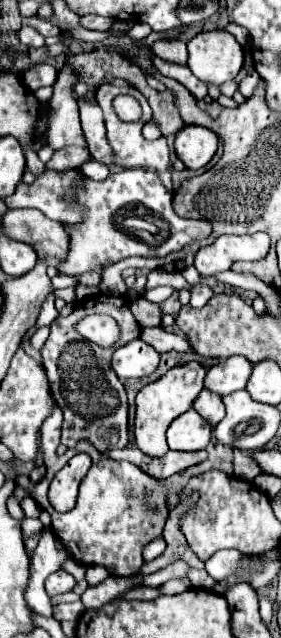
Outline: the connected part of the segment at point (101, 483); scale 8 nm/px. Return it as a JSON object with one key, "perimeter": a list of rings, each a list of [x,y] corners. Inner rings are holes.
{"perimeter":[[[81,439],[75,449],[69,449],[65,455],[57,455],[57,459],[53,461],[44,461],[44,464],[45,479],[41,479],[39,483],[27,481],[27,489],[31,491],[31,497],[39,503],[39,507],[49,511],[51,531],[65,545],[67,555],[81,565],[101,565],[113,577],[129,577],[139,573],[143,565],[143,547],[163,535],[163,527],[171,511],[171,505],[167,503],[171,487],[165,483],[165,479],[157,481],[129,461],[109,459],[107,455],[99,453],[87,439]],[[79,451],[89,453],[93,465],[81,481],[75,509],[69,513],[57,513],[47,499],[47,489],[56,472]]]}

